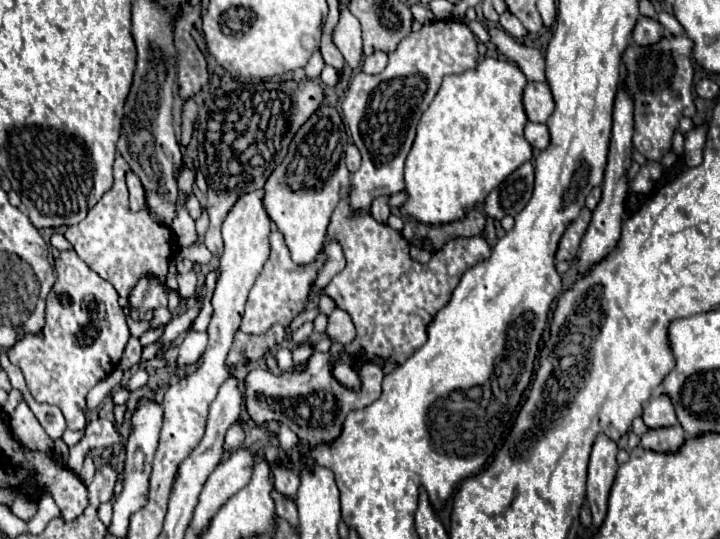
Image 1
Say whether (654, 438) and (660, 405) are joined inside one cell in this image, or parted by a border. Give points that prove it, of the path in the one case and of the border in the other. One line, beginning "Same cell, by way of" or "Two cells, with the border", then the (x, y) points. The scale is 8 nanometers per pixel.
Two cells, with the border (649, 429), (673, 426), (679, 423)

